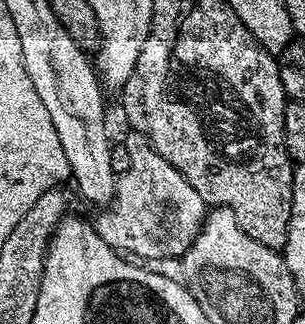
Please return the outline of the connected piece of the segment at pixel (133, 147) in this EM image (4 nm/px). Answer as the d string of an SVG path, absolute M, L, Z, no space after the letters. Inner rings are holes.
M131 132L126 146L130 157L129 170L118 175L115 198L109 208L98 211L99 219L94 219L94 228L105 244L128 255L136 254L131 255L136 259L182 259L203 227L205 203L201 196L197 196L193 184L189 184L189 180L185 180L185 176L161 156L161 152L151 147L146 136Z

